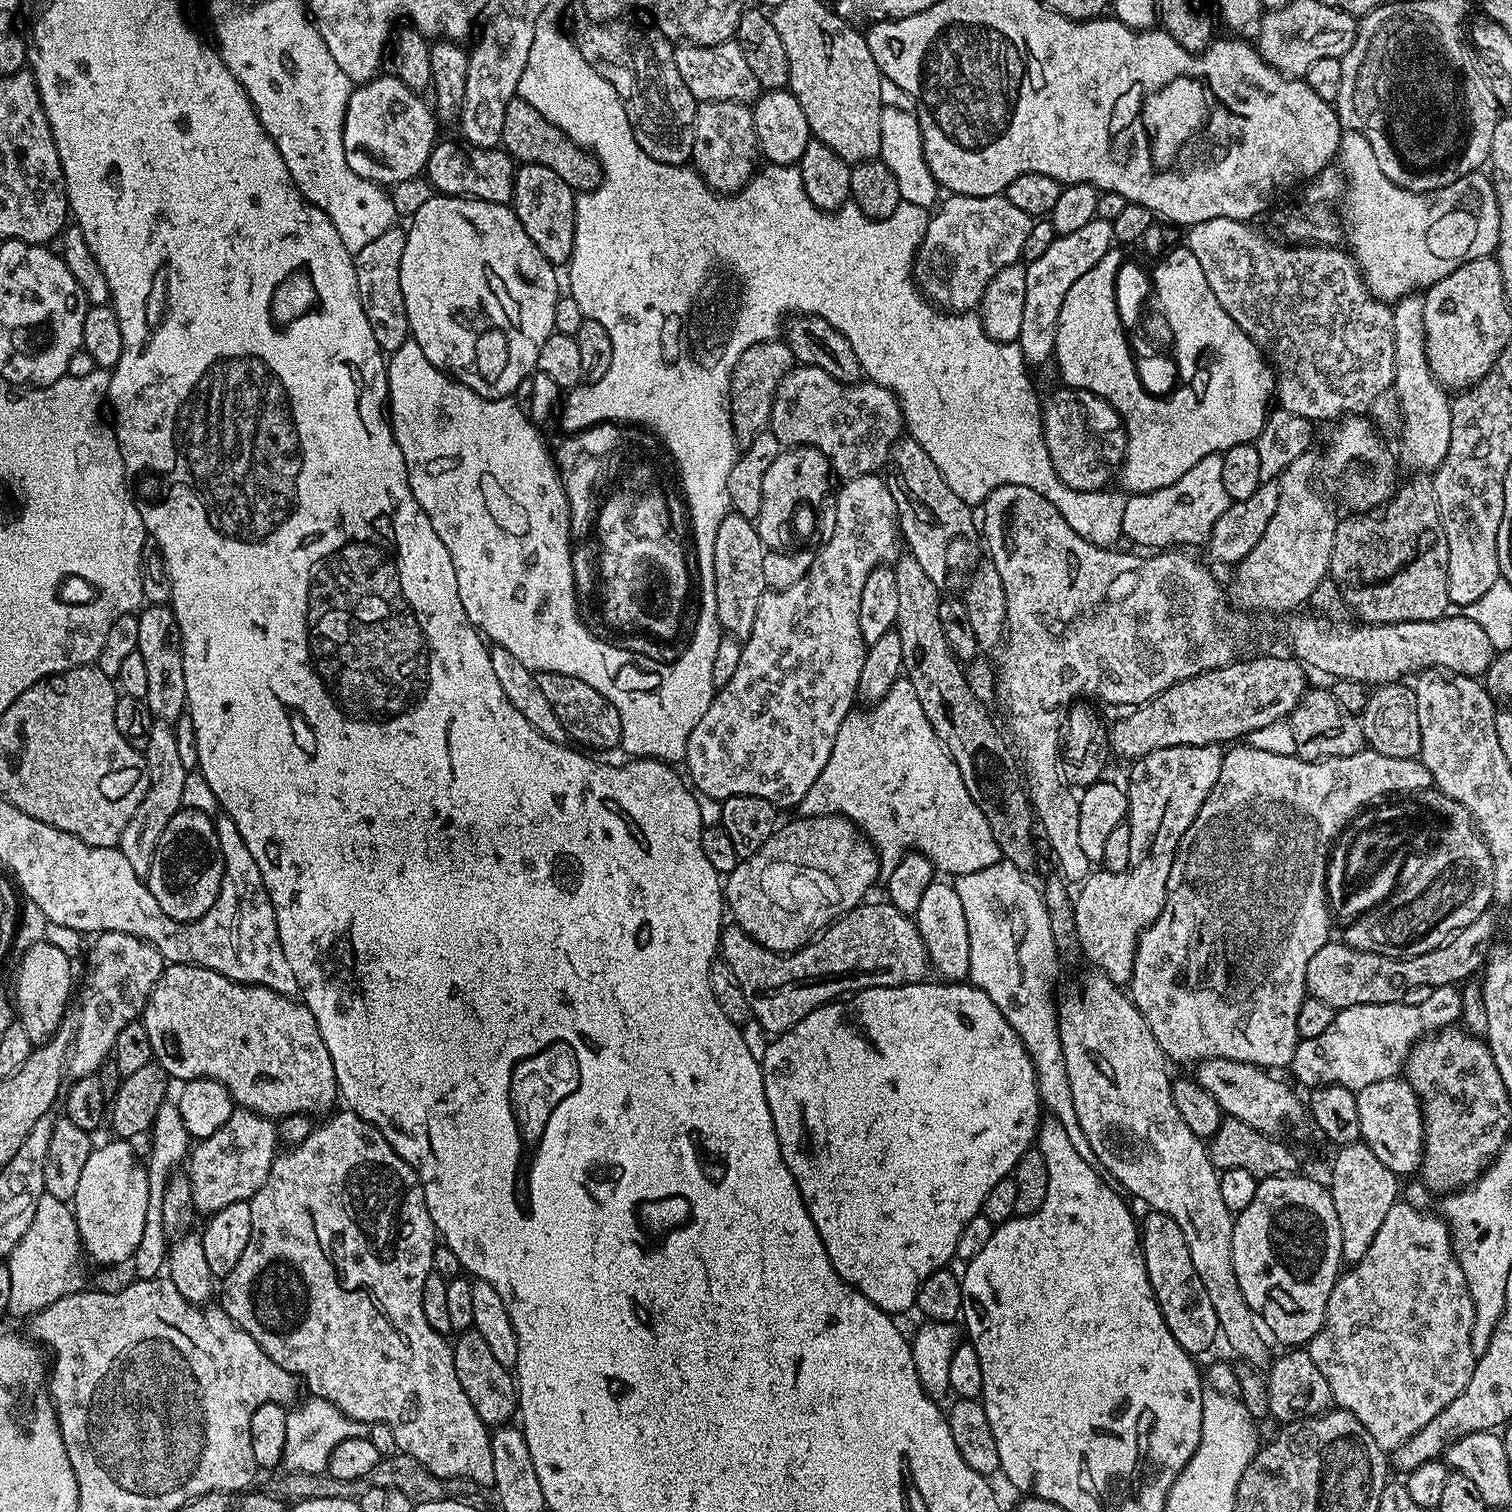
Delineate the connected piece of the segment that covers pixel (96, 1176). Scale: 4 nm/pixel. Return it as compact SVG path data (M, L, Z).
M119 1138L109 1139L109 1144L93 1147L90 1158L86 1158L86 1166L82 1170L82 1175L78 1181L78 1194L74 1201L74 1215L76 1217L76 1229L80 1235L80 1247L86 1253L89 1261L97 1260L100 1264L120 1264L123 1262L131 1261L134 1250L138 1246L138 1242L142 1239L142 1226L146 1223L146 1198L148 1197L148 1169L136 1157L136 1152L131 1147L133 1146L129 1141Z

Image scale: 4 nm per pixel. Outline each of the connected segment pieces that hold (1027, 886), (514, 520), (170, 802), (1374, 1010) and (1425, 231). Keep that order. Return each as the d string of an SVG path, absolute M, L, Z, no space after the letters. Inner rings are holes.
M1001 859L1000 863L994 866L986 866L986 870L955 877L954 887L962 901L962 910L966 914L966 930L970 930L968 980L972 987L983 990L986 998L990 998L990 1002L994 1002L998 1010L1002 1010L1002 1018L1010 1022L1010 1026L1026 1046L1032 1065L1036 1068L1036 1083L1040 1085L1043 1107L1051 1119L1062 1124L1062 1130L1066 1130L1070 1146L1074 1146L1074 1150L1078 1150L1078 1154L1082 1154L1082 1158L1086 1158L1088 1164L1095 1165L1094 1150L1090 1150L1090 1142L1086 1142L1086 1134L1082 1134L1078 1114L1074 1114L1074 1098L1070 1098L1070 1082L1066 1078L1066 1066L1062 1058L1058 1004L1055 999L1052 1001L1052 987L1056 984L1056 975L1060 972L1062 960L1057 955L1051 938L1050 919L1046 902L1041 896L1041 889L1037 885L1032 885L1027 878L1024 870L1006 859Z
M408 339L405 344L398 346L396 352L391 353L387 357L386 363L388 365L388 402L386 405L387 411L390 413L390 423L392 425L392 433L394 438L398 442L398 446L402 450L402 458L406 462L408 467L408 485L410 490L414 494L414 498L422 506L422 510L426 510L426 514L430 518L430 526L434 526L434 530L438 534L438 538L442 538L442 542L446 546L446 550L450 550L450 558L454 562L454 570L458 574L458 598L462 598L462 606L466 610L466 614L470 618L472 625L479 630L495 647L505 648L510 650L510 654L514 654L514 658L518 658L518 662L522 662L522 666L532 669L533 673L539 674L541 672L557 672L558 674L570 674L574 678L582 678L582 682L586 682L586 686L594 686L594 690L598 690L598 694L602 694L609 700L614 707L618 710L618 718L622 718L622 738L620 739L620 748L623 751L628 751L627 754L632 758L647 758L649 760L663 760L665 762L680 762L683 761L684 755L686 754L686 742L690 738L690 730L694 730L694 726L698 726L698 718L702 718L702 714L706 714L706 710L710 706L712 697L717 691L714 686L714 657L718 654L718 642L722 635L722 629L720 623L718 622L718 594L714 590L714 538L708 536L708 544L694 544L694 554L700 559L700 617L696 620L696 629L692 632L692 641L688 644L688 649L684 653L679 653L675 657L675 660L680 663L680 666L674 666L676 668L676 686L674 682L664 683L664 688L660 688L660 692L651 692L644 694L642 692L634 693L628 692L628 700L630 696L640 696L638 698L638 704L640 706L626 706L626 692L620 692L620 680L616 680L616 676L612 676L612 672L616 672L616 668L608 668L608 648L604 644L598 642L598 637L595 637L591 633L588 633L586 626L580 620L579 610L577 608L576 602L576 590L578 587L577 581L572 581L572 547L574 547L574 541L570 534L570 510L568 509L567 494L560 496L560 491L564 489L564 481L562 479L561 473L556 473L556 468L552 465L552 456L548 453L548 448L544 445L544 440L540 437L541 429L537 425L533 424L526 412L519 408L519 406L513 402L511 399L505 398L502 400L488 400L485 396L478 395L474 390L470 390L465 384L461 384L459 380L451 377L446 372L441 372L439 368L435 368L430 362L430 358L426 358L426 354L422 354L422 346L418 346L418 342L414 339Z
M168 722L152 725L148 747L143 749L144 760L148 764L148 789L142 802L138 802L138 810L134 810L134 818L126 822L126 830L122 830L118 845L120 852L129 859L134 874L143 880L147 879L154 862L154 850L158 846L158 838L162 838L162 830L166 830L166 822L170 822L185 803L184 787L188 784L188 772L184 769L184 756L176 745L176 732L172 728L175 727Z
M1447 984L1441 988L1433 988L1421 1004L1367 1004L1366 1006L1350 1006L1341 1008L1333 1015L1330 1026L1318 1038L1306 1038L1296 1045L1294 1058L1290 1065L1290 1072L1296 1075L1300 1084L1305 1084L1305 1089L1319 1088L1322 1084L1341 1084L1353 1090L1370 1086L1374 1082L1391 1080L1401 1075L1405 1067L1410 1050L1419 1040L1435 1033L1441 1028L1455 1025L1460 1016L1460 991L1459 987Z
M1360 130L1341 131L1338 167L1344 174L1346 185L1342 197L1342 232L1366 286L1379 300L1395 302L1403 296L1413 295L1417 290L1427 290L1446 278L1446 274L1458 270L1458 266L1495 253L1500 215L1496 212L1495 203L1490 202L1490 180L1483 171L1460 176L1433 192L1399 188L1390 182L1390 178L1386 178L1386 174L1382 174L1378 158L1374 158L1374 150L1370 150Z

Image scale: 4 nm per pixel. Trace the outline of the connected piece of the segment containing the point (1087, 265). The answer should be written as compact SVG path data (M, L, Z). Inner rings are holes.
M1091 220L1082 226L1082 230L1074 230L1074 234L1057 236L1055 242L1046 249L1046 254L1042 258L1031 261L1026 267L1026 306L1022 309L1022 334L1019 338L1020 349L1025 361L1029 365L1044 364L1053 359L1056 350L1056 331L1058 330L1058 314L1062 310L1062 302L1066 298L1066 293L1070 291L1070 286L1086 274L1086 270L1096 268L1098 262L1113 247L1112 222L1111 220Z

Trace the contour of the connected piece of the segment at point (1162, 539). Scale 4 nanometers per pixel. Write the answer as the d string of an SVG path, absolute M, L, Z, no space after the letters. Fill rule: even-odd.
M1218 452L1206 454L1206 458L1190 466L1190 470L1186 470L1186 474L1178 478L1178 482L1170 482L1170 486L1162 486L1153 492L1129 495L1126 515L1122 517L1122 530L1127 539L1132 539L1144 548L1152 548L1144 550L1172 550L1177 546L1188 546L1184 544L1203 545L1214 530L1214 522L1218 522L1218 518L1226 514L1229 503L1226 489L1222 487L1222 455Z

